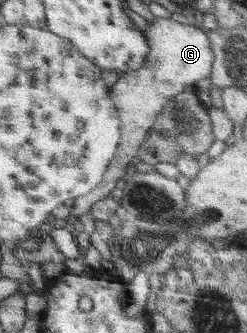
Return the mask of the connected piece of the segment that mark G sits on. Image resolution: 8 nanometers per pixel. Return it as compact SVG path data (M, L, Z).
M157 18L144 32L150 54L142 68L122 74L109 91L110 100L114 103L117 117L121 120L120 142L114 159L110 162L103 179L87 195L74 199L70 214L81 216L87 214L99 200L106 198L115 188L120 178L126 178L128 164L137 160L140 144L148 136L148 130L154 126L158 112L184 92L186 86L195 86L202 78L210 77L214 52L209 34L191 24L180 24L174 20Z

